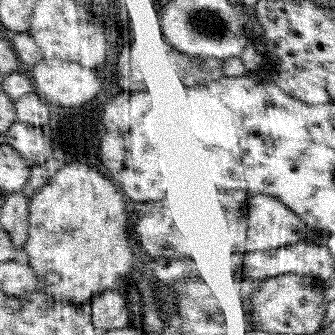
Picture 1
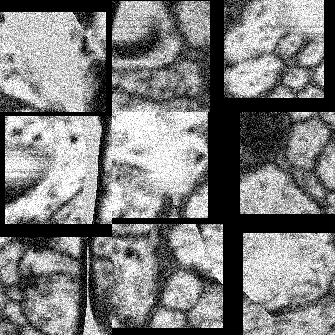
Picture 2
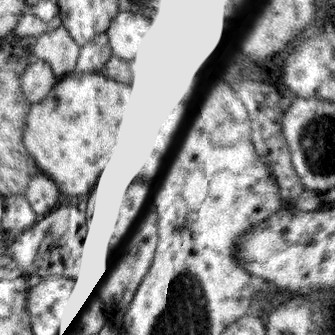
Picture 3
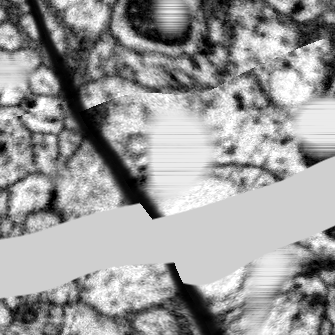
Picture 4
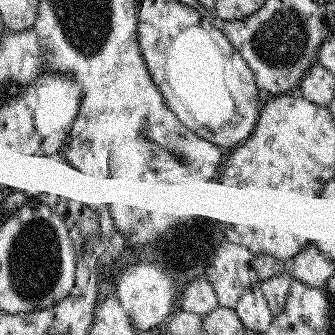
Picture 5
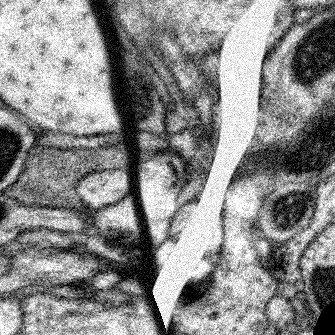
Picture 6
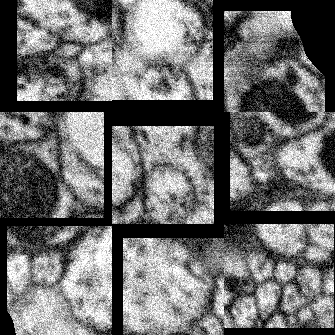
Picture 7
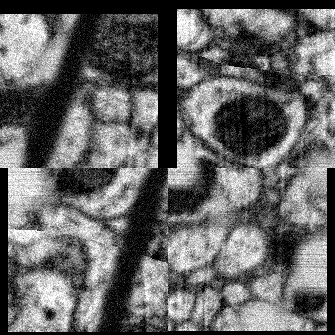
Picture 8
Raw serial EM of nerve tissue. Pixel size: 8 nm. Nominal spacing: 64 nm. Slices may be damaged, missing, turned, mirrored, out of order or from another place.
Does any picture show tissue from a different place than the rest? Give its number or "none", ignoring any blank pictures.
6

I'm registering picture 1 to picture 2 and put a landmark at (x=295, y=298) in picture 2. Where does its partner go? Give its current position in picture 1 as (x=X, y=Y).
(x=63, y=294)

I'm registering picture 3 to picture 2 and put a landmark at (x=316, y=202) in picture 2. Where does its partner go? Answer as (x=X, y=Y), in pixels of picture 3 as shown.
(x=108, y=77)

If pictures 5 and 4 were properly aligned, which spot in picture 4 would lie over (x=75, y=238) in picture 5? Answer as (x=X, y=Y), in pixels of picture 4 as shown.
(x=146, y=59)

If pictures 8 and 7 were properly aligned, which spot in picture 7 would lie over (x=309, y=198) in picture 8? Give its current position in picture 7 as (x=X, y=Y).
(x=203, y=200)

